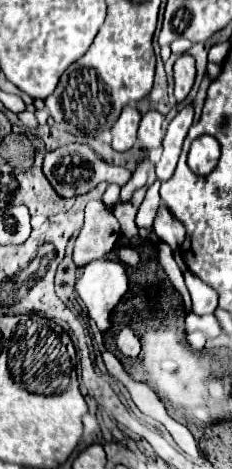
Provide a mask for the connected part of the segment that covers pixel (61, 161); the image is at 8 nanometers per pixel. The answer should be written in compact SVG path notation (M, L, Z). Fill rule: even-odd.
M69 143L69 145L63 145L63 147L55 149L55 151L49 151L45 155L45 161L43 161L43 173L49 179L49 183L53 185L53 189L61 197L83 195L83 189L85 191L87 189L93 189L99 183L117 183L119 187L123 187L131 179L131 173L125 167L115 167L115 165L105 163L103 159L99 159L89 149L89 145L81 145L81 143ZM57 175L59 175L59 179L57 179Z

